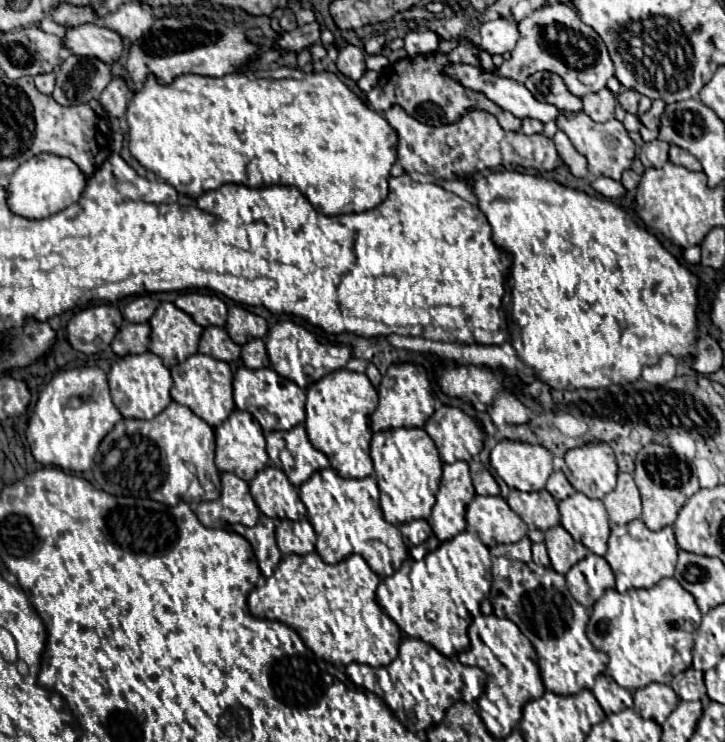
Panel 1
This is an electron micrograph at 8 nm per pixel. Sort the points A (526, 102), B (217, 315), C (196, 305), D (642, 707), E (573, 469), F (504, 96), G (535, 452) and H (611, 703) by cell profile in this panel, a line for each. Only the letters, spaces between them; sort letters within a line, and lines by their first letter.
A F
B C
D
E
G
H

